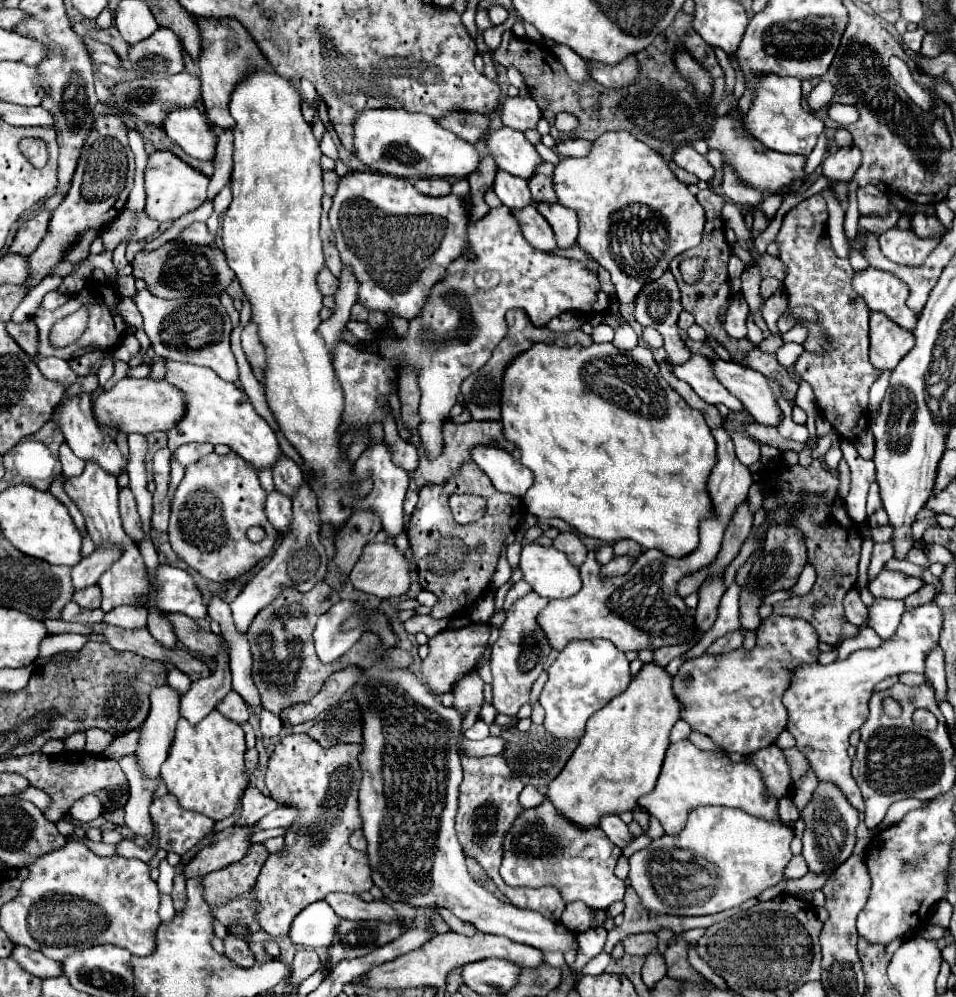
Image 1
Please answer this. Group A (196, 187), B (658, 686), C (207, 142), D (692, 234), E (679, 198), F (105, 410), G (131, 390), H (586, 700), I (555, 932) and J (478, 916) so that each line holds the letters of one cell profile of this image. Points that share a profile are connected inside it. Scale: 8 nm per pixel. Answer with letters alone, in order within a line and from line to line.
A
B
C
D E
F G
H
I J

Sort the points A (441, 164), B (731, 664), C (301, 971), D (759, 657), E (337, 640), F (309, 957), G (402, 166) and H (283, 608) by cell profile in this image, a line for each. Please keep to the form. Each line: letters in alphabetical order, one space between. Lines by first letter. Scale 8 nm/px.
A G
B D
C F
E
H

